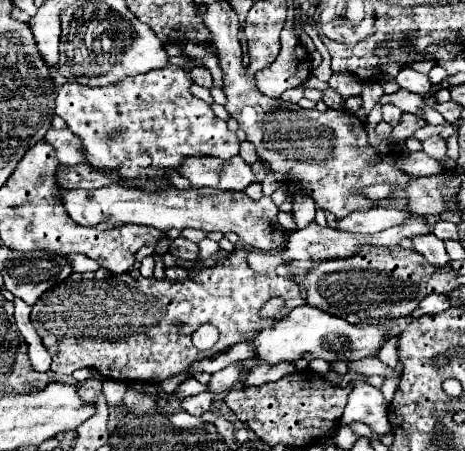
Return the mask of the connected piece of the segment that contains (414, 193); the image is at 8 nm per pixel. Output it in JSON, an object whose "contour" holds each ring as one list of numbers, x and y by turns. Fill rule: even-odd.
{"contour":[[447,173,431,175,431,177,419,177,419,183,411,183,407,187,407,199,411,207,407,207,407,213,417,215,439,215,445,211,445,201,439,195,439,183,447,179]]}

